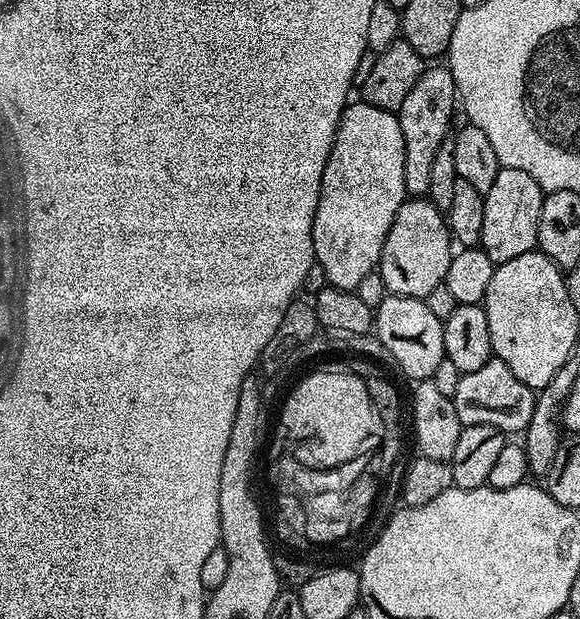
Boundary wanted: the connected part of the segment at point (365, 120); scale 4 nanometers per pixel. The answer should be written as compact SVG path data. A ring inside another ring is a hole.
M364 102L346 103L341 124L337 127L335 142L327 166L323 170L323 182L319 190L319 206L315 210L313 223L313 255L323 266L328 287L354 291L367 274L380 265L383 242L391 222L407 193L403 186L403 130L397 121L397 112L388 112L379 106Z

